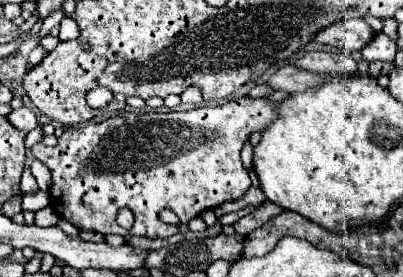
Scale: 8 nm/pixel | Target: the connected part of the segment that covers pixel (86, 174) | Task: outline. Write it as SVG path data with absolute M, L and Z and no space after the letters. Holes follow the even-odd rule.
M240 97L224 105L206 105L192 111L150 111L150 113L124 113L122 117L112 117L102 123L90 123L82 127L68 127L58 139L56 147L46 147L36 143L32 147L34 159L42 161L52 171L50 187L50 207L68 223L80 231L96 231L102 235L144 235L144 237L172 237L186 225L192 217L206 209L214 209L226 201L240 199L248 187L250 177L242 167L240 149L250 139L250 133L262 133L270 123L278 119L278 105L266 97ZM122 207L134 213L134 227L130 231L116 223L116 215ZM168 207L172 209L180 223L166 225L158 219L158 213Z

